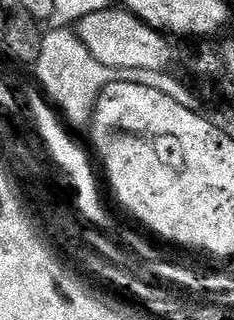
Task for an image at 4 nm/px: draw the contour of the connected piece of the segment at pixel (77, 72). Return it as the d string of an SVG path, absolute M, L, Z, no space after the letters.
M55 26L52 29L51 33L43 36L33 71L39 75L38 87L71 128L73 126L86 129L90 125L99 95L116 80L133 82L137 86L149 86L149 90L157 90L160 94L165 94L165 98L173 98L173 102L185 106L185 110L200 111L198 94L189 85L177 80L172 75L172 71L117 70L109 66L101 66L101 62L97 62L97 58L93 58L93 54L89 54L89 50L81 42L78 31L67 26Z

